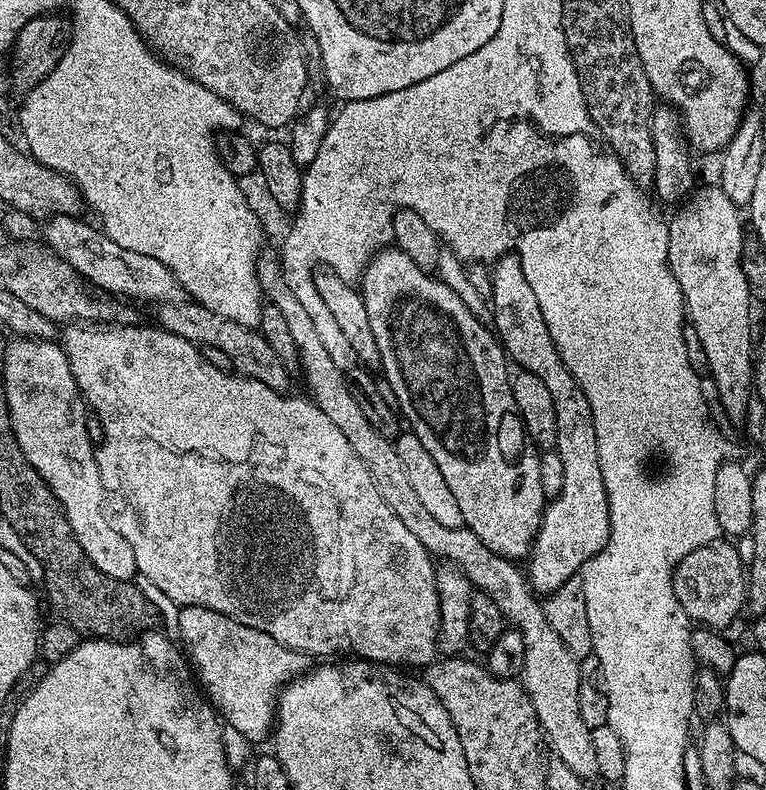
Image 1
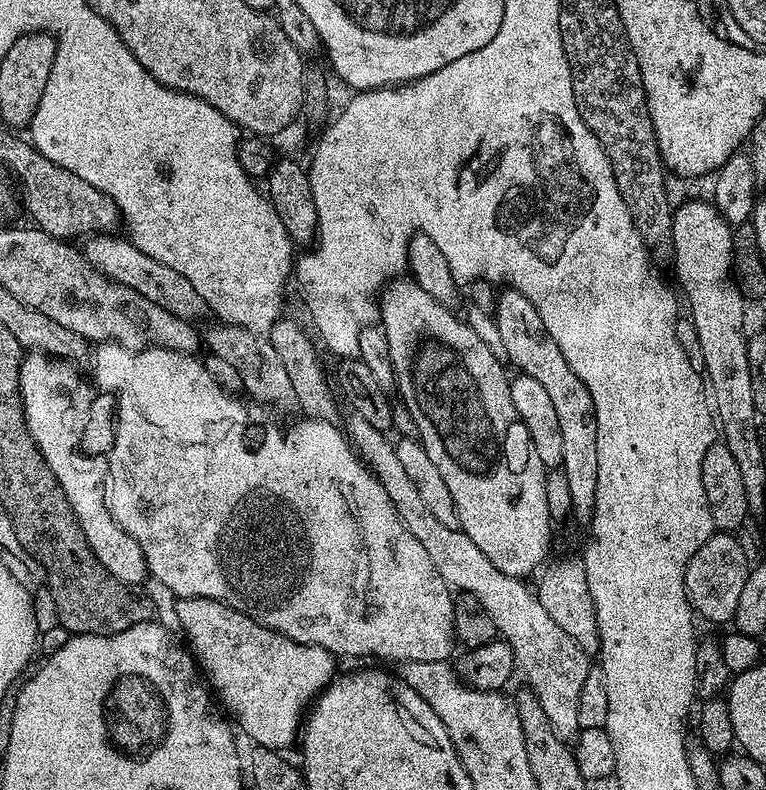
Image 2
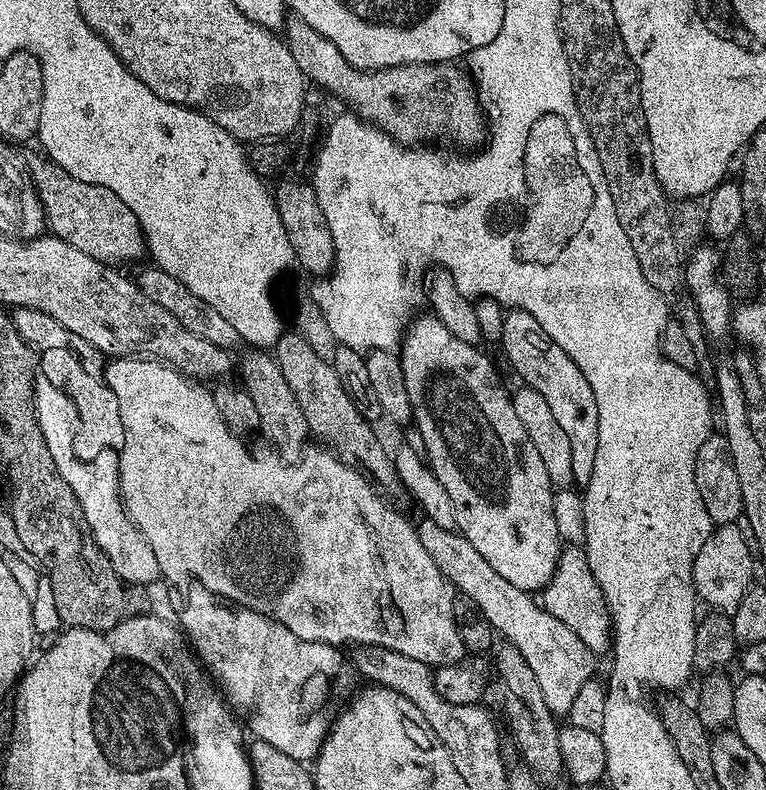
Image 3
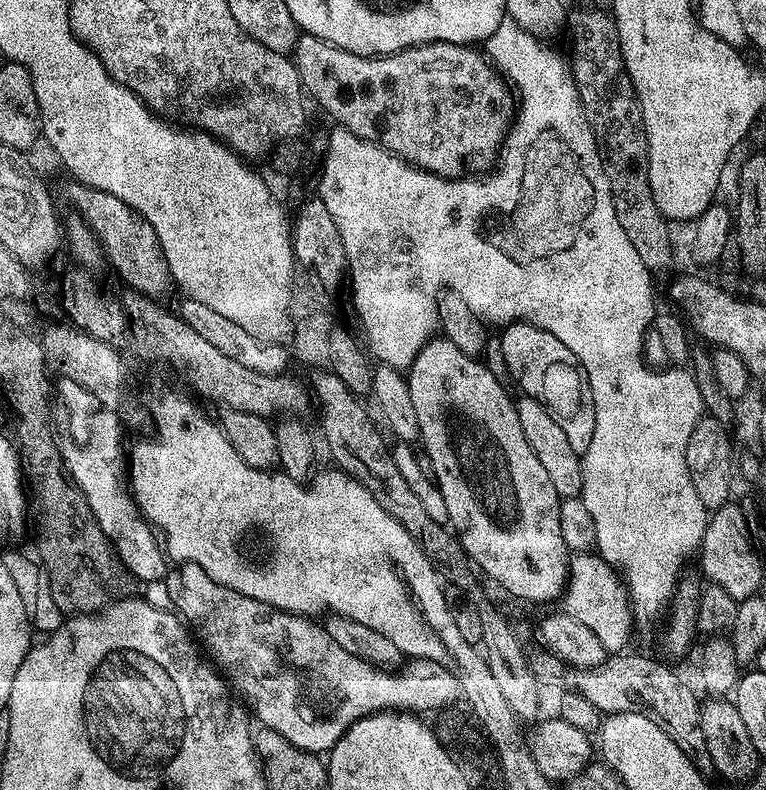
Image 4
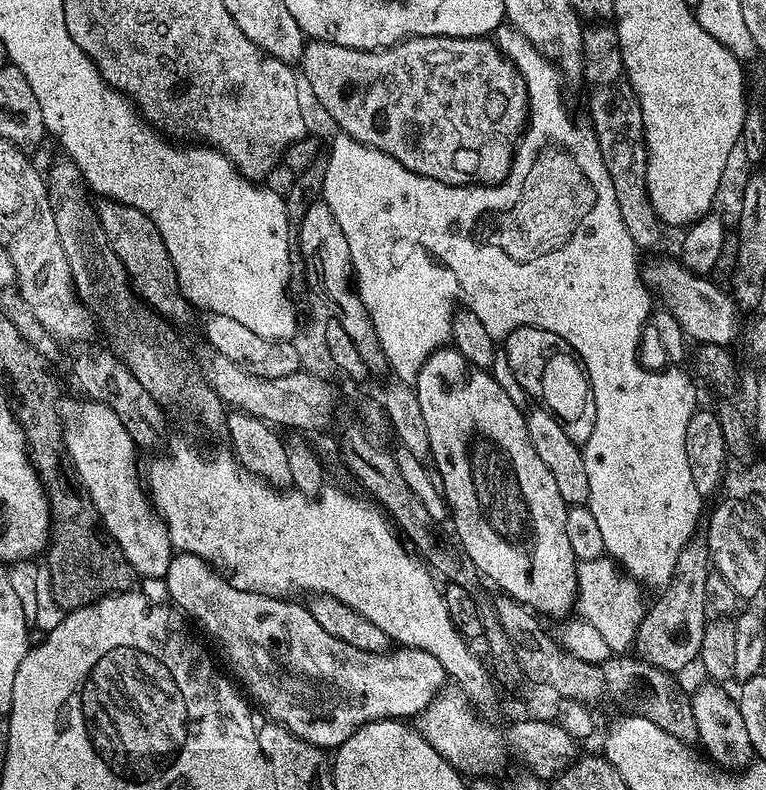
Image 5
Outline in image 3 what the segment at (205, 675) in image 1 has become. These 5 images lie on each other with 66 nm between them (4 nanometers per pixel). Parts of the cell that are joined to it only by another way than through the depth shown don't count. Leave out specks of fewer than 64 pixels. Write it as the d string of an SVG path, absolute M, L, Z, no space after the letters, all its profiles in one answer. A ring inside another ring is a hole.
M193 583L191 587L184 604L182 600L179 605L178 624L207 675L223 689L231 707L243 717L247 731L252 731L255 739L270 742L270 746L282 750L282 754L290 754L290 758L295 760L315 761L334 719L333 709L328 709L328 703L332 700L332 683L344 672L345 653L343 656L340 653L343 651L334 644L298 638L294 630L286 630L282 622L252 608L233 606L206 590L206 586Z

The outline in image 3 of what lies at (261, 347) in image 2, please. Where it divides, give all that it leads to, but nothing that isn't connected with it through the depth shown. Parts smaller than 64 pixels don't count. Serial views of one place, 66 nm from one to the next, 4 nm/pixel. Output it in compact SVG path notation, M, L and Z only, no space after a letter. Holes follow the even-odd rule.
M248 350L241 360L238 360L239 379L244 388L254 400L260 419L258 428L272 440L273 448L281 459L288 463L296 463L304 455L311 437L311 432L306 422L306 417L302 414L302 407L298 406L298 399L290 390L289 383L283 378L282 370L275 355L268 350Z

